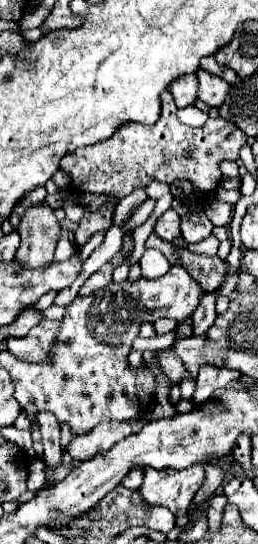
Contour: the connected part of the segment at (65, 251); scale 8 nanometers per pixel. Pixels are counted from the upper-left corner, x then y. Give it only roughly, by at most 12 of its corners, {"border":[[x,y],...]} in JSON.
{"border":[[62,230],[53,262],[69,259],[74,245],[68,239],[68,230]]}

